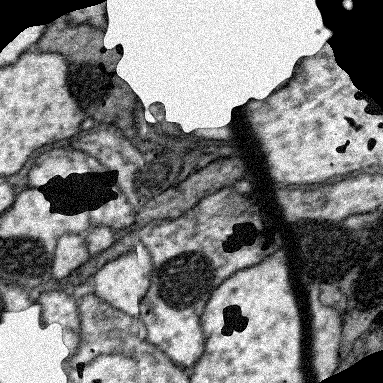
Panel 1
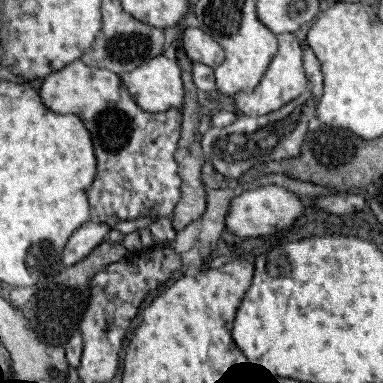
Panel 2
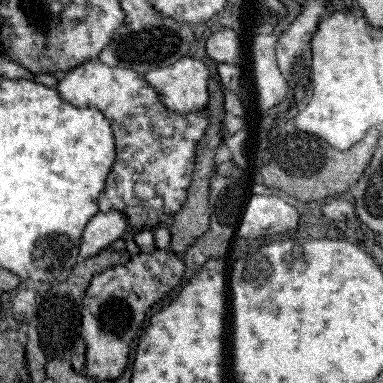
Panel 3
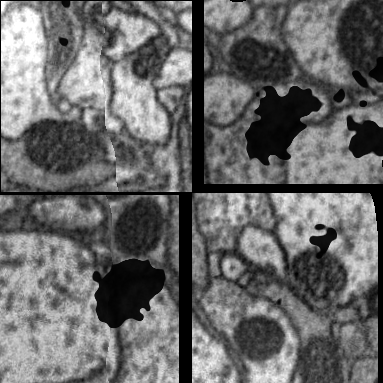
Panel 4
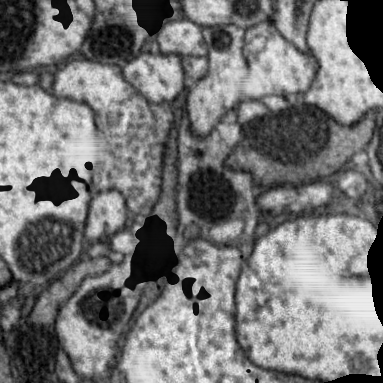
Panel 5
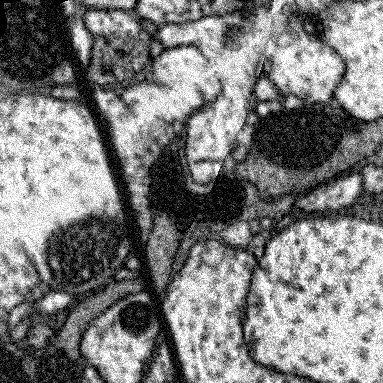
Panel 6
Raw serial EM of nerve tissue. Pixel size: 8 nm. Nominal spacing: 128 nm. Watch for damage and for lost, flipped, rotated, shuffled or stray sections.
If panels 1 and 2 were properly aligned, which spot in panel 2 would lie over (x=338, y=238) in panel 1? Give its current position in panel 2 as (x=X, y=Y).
(x=71, y=317)

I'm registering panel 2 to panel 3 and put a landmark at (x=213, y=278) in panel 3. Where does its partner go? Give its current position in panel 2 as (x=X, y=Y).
(x=204, y=277)

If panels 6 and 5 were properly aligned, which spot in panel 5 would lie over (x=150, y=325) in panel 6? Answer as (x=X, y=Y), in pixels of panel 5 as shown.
(x=120, y=314)

